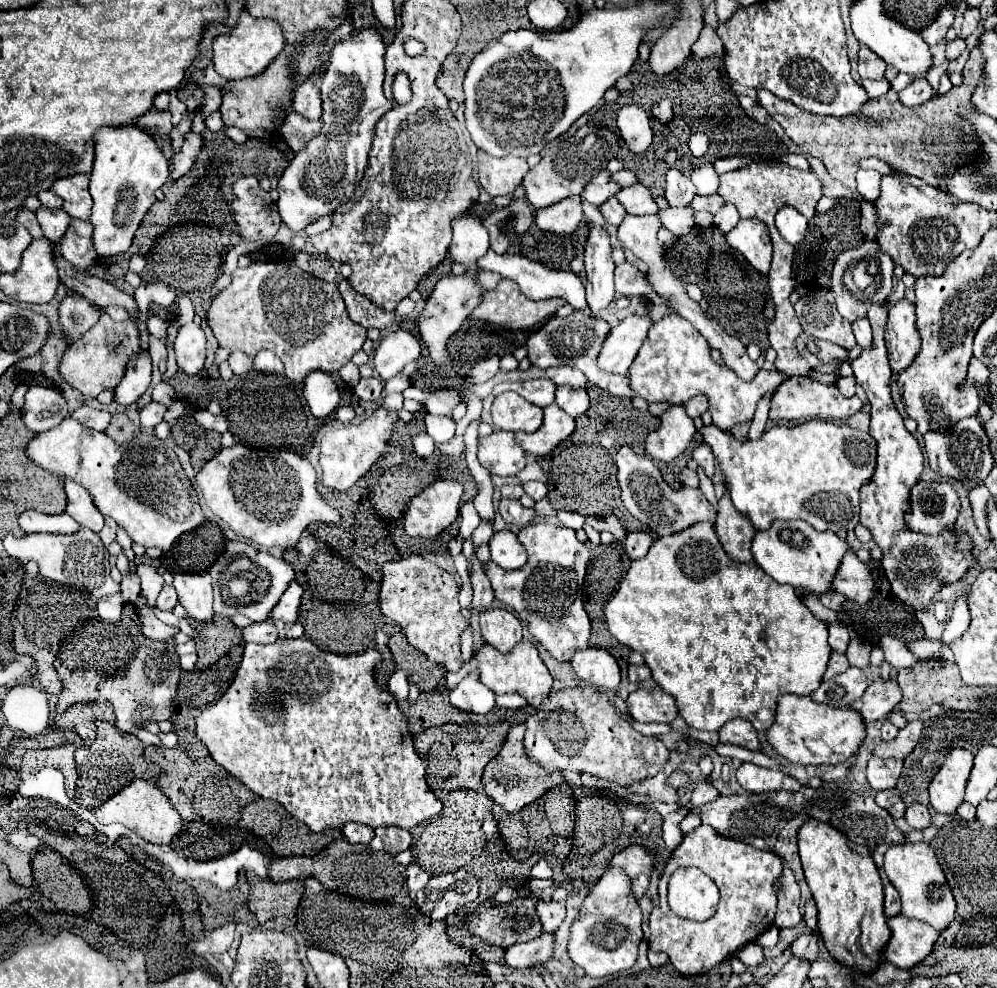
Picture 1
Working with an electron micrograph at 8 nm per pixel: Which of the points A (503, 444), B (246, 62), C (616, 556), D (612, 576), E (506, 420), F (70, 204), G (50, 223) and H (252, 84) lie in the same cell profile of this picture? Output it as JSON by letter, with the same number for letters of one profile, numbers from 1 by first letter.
{"A":1,"B":2,"C":3,"D":3,"E":4,"F":5,"G":6,"H":7}

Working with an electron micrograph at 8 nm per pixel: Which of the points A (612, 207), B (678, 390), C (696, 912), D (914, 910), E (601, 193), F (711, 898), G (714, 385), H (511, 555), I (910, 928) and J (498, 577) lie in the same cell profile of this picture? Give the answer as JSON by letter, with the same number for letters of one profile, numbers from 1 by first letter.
{"A":1,"B":2,"C":3,"D":4,"E":5,"F":3,"G":2,"H":6,"I":7,"J":8}

